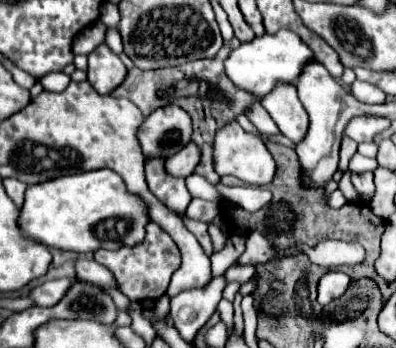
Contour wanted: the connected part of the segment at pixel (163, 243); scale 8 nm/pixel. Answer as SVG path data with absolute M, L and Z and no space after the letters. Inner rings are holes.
M155 222L147 224L147 234L145 234L145 240L141 244L125 246L125 248L119 248L119 250L97 250L95 260L99 264L107 266L115 274L115 278L119 282L119 290L127 298L131 298L133 302L141 302L145 298L149 298L149 300L161 298L167 292L167 284L171 282L173 272L181 264L177 244Z

